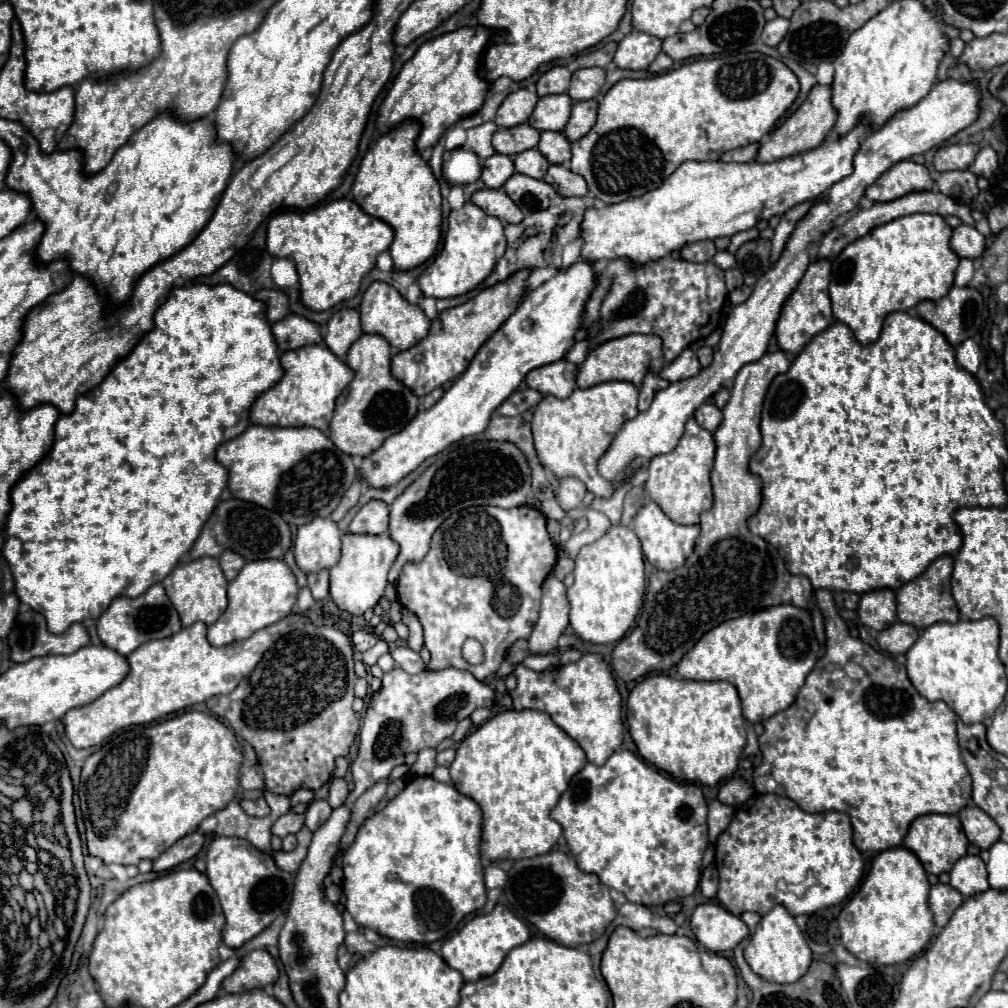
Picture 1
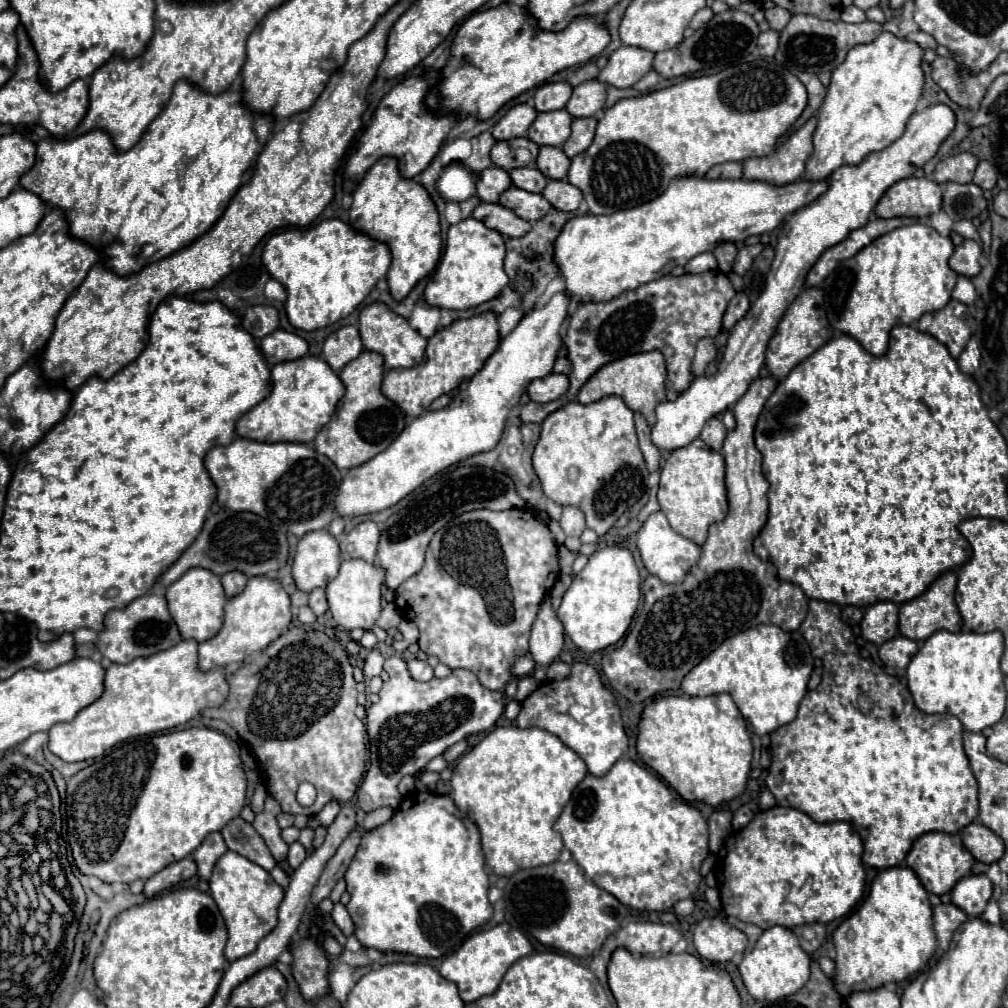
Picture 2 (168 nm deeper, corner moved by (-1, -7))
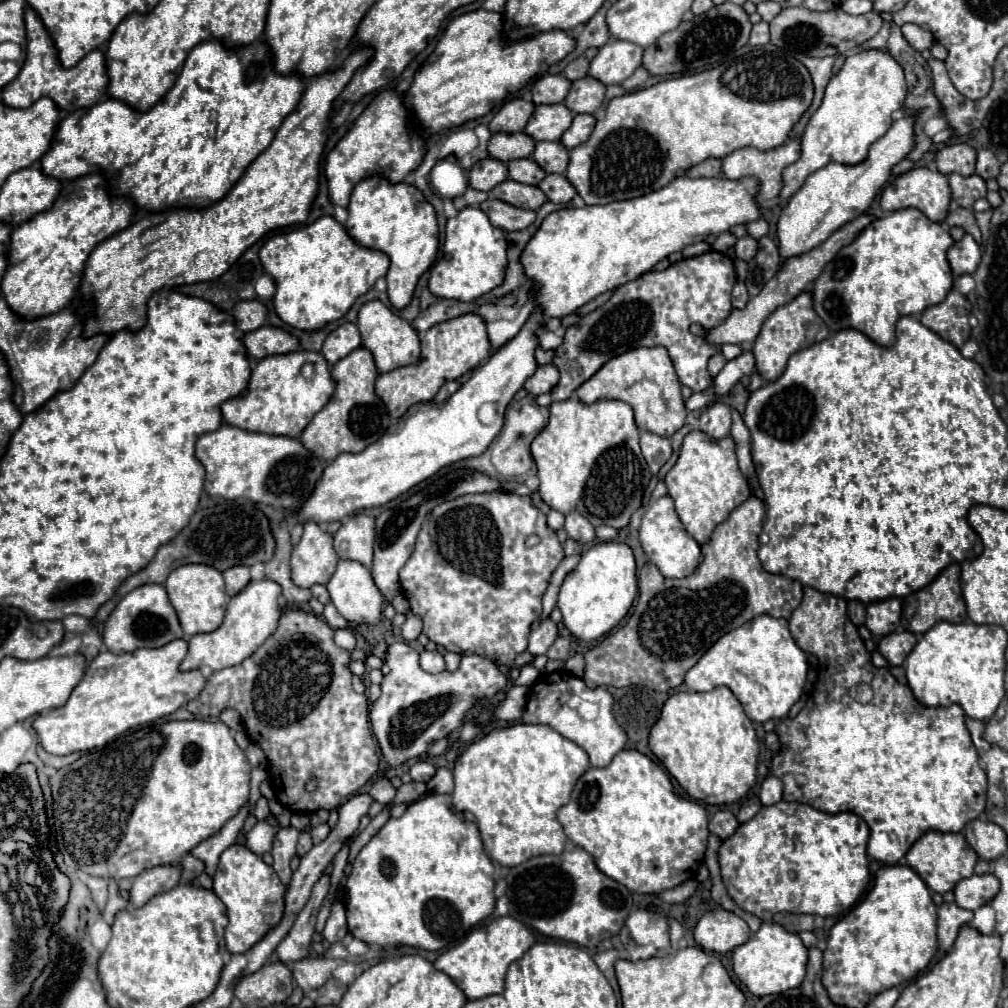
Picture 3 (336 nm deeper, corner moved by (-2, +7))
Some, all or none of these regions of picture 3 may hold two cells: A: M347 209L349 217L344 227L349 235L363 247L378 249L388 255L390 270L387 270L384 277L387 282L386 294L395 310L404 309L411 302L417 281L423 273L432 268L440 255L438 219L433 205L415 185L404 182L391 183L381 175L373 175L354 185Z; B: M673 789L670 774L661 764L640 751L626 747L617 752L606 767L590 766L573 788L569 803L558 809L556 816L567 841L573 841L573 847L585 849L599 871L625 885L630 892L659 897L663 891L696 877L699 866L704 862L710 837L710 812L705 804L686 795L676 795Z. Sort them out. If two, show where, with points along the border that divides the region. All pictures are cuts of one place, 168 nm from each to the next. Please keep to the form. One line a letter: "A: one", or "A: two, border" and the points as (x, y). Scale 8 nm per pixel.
A: one
B: one

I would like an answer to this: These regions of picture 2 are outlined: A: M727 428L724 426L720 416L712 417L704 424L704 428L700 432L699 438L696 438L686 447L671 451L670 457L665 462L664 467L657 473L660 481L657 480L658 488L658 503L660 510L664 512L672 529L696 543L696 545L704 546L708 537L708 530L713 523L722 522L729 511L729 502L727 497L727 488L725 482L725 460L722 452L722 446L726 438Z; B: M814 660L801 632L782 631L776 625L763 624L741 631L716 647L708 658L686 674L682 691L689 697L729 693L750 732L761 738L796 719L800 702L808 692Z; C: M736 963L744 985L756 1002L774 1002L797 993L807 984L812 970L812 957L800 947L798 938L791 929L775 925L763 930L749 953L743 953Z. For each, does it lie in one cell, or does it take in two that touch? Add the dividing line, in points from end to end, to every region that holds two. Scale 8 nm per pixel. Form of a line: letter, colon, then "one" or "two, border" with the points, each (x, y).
A: two, border (698, 438), (701, 438), (713, 450), (721, 452)
B: one
C: one

